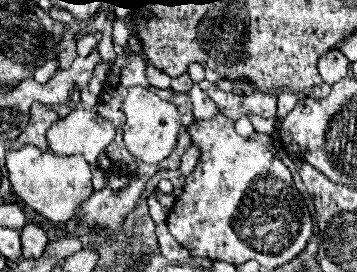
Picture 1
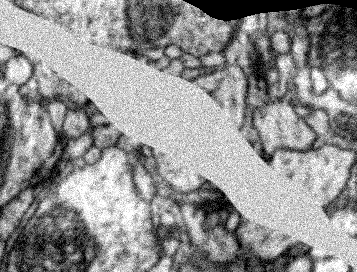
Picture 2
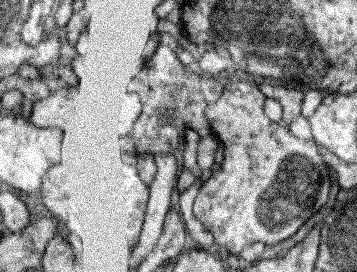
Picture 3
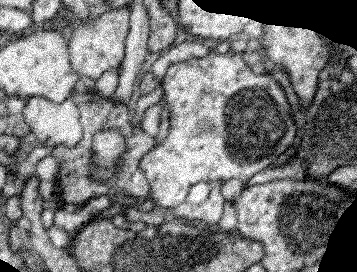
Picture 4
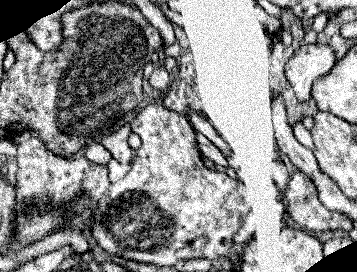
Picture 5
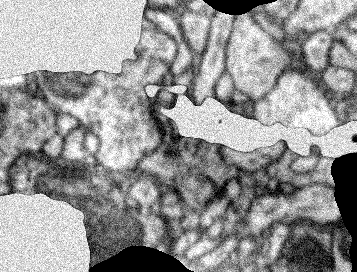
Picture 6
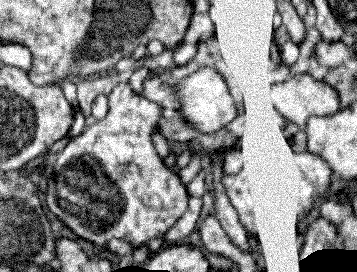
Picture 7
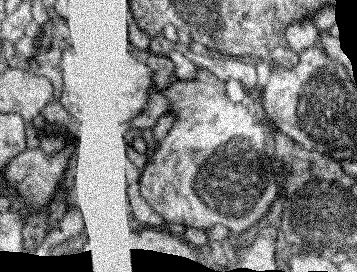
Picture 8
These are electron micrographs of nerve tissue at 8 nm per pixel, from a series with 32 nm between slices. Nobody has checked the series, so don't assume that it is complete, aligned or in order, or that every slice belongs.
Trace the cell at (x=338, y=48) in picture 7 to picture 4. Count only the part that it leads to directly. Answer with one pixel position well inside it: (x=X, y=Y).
(x=4, y=142)

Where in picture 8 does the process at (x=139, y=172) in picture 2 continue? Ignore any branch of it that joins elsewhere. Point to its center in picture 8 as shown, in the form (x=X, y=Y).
(x=162, y=126)

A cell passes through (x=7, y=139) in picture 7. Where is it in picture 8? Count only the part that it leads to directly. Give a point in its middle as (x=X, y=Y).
(x=316, y=107)

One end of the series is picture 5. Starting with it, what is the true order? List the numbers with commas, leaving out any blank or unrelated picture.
5, 6, 3, 4, 7, 8, 1, 2

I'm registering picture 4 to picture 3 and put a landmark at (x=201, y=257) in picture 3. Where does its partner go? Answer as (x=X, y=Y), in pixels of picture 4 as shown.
(x=204, y=31)

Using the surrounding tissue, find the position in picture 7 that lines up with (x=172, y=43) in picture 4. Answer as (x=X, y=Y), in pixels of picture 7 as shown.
(x=195, y=229)

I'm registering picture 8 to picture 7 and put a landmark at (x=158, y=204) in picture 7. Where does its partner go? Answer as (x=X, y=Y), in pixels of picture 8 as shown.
(x=166, y=189)

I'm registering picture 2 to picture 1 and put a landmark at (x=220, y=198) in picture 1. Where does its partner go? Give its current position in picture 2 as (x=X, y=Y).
(x=109, y=226)

